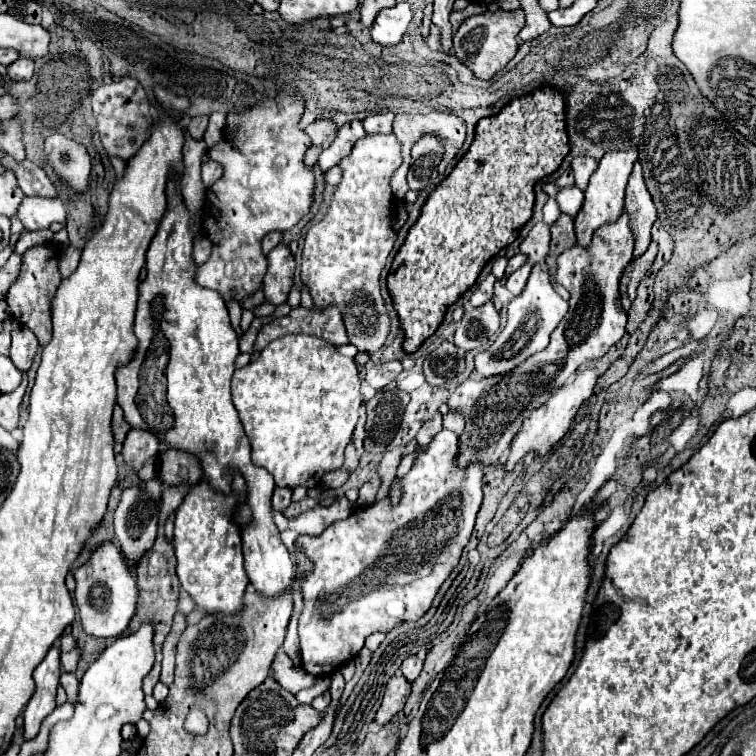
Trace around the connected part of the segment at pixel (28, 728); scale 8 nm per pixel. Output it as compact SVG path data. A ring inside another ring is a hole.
M52 646L42 664L34 670L36 694L24 710L24 740L36 738L42 720L56 708L56 688L60 674L60 650L58 646Z

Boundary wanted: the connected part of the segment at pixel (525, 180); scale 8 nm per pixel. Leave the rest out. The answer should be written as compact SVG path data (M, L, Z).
M540 86L532 94L510 100L496 116L488 116L478 122L470 150L454 166L452 174L442 180L426 200L418 222L410 228L406 242L398 250L388 274L388 290L400 316L400 324L406 332L406 352L418 350L420 344L436 332L446 314L446 308L476 282L486 262L518 238L522 226L532 216L534 184L540 178L554 174L570 152L564 120L566 96L552 86Z

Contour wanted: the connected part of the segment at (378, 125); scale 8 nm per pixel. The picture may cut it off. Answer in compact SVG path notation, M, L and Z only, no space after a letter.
M376 114L376 116L368 116L362 120L364 124L364 130L368 134L372 132L382 132L382 134L388 134L392 132L392 122L394 122L394 114Z

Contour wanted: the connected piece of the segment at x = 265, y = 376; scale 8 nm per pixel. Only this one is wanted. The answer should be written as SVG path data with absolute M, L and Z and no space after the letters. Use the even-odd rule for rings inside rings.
M288 334L286 338L270 342L248 366L234 372L234 376L232 376L232 402L238 410L240 422L244 426L244 432L246 432L248 440L250 440L250 446L252 446L252 462L256 466L266 468L274 476L276 486L282 486L282 488L296 488L296 486L314 488L322 482L324 474L328 474L332 470L338 470L344 464L344 448L352 440L352 432L354 432L358 416L360 416L360 404L362 404L362 400L360 400L360 376L358 376L354 360L338 354L332 344L322 342L318 338L310 338L306 334L302 334L302 336L300 334Z

